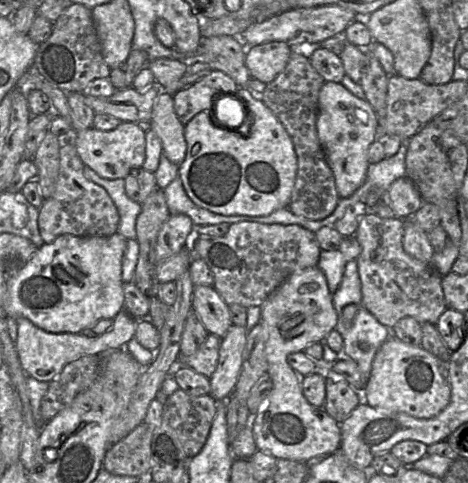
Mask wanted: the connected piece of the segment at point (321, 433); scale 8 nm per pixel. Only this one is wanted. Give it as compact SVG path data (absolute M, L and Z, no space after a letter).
M312 266L291 274L261 305L261 323L266 331L265 356L268 362L267 377L273 383L273 389L266 402L253 413L251 428L258 450L267 452L277 459L292 459L307 463L330 455L340 448L341 428L323 408L317 408L305 398L301 380L305 376L296 373L287 362L288 355L315 342L323 342L336 327L337 313L332 302L326 277L318 266Z

